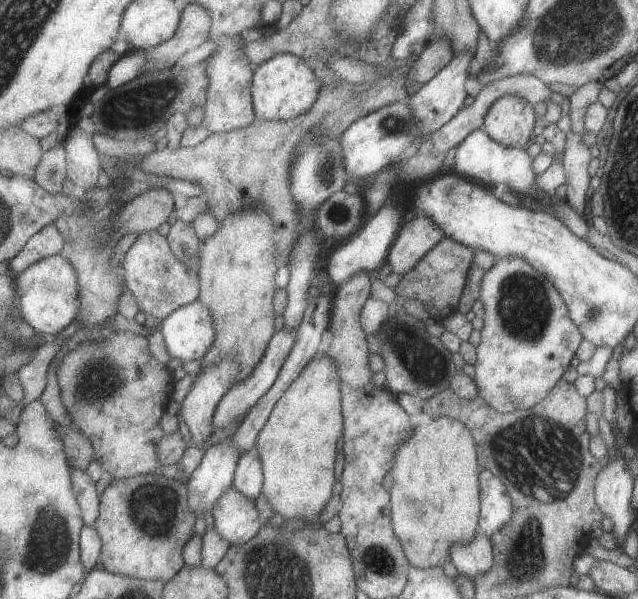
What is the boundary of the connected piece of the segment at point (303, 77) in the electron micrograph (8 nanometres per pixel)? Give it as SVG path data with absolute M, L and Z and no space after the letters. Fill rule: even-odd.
M280 53L256 68L253 95L260 120L291 121L307 115L318 102L325 82L308 66L305 57Z

